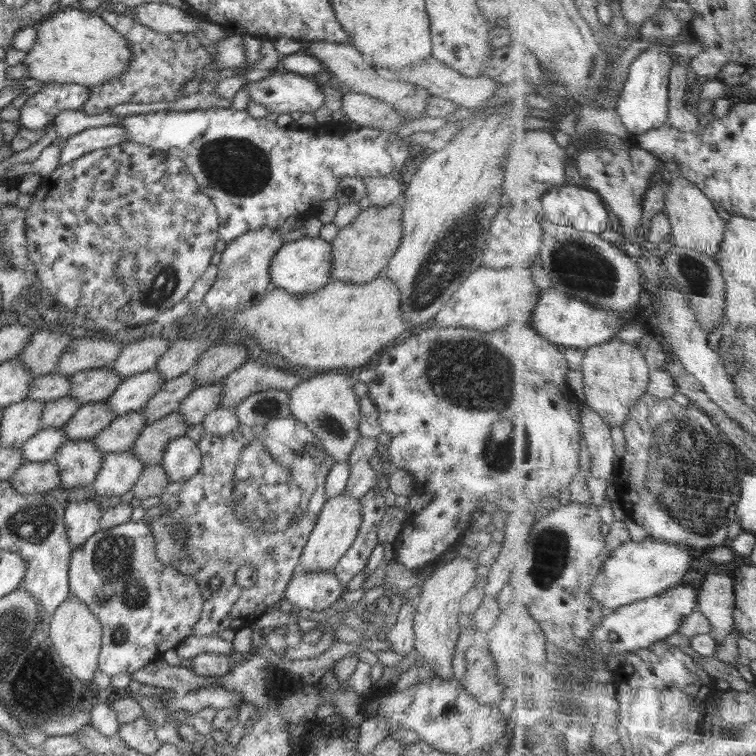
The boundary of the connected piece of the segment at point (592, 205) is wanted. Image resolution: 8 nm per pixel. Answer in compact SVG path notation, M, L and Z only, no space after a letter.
M568 184L551 190L537 204L547 219L602 235L610 229L608 204L598 191Z

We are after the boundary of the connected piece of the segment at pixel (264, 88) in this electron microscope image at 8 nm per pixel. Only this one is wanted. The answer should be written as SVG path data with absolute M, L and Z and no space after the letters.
M271 72L267 77L255 83L248 83L247 81L243 87L250 91L250 101L262 104L270 113L290 114L298 110L298 112L316 114L319 108L322 108L322 105L325 104L323 88L318 85L317 79L312 80L292 72Z

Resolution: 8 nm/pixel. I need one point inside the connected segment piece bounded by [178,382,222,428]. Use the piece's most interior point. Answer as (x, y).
(202, 400)

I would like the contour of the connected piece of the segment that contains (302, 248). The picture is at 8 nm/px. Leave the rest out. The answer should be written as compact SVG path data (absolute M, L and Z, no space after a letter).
M294 235L284 241L270 263L269 273L273 287L294 295L307 295L320 290L331 278L333 256L331 244L321 237Z

